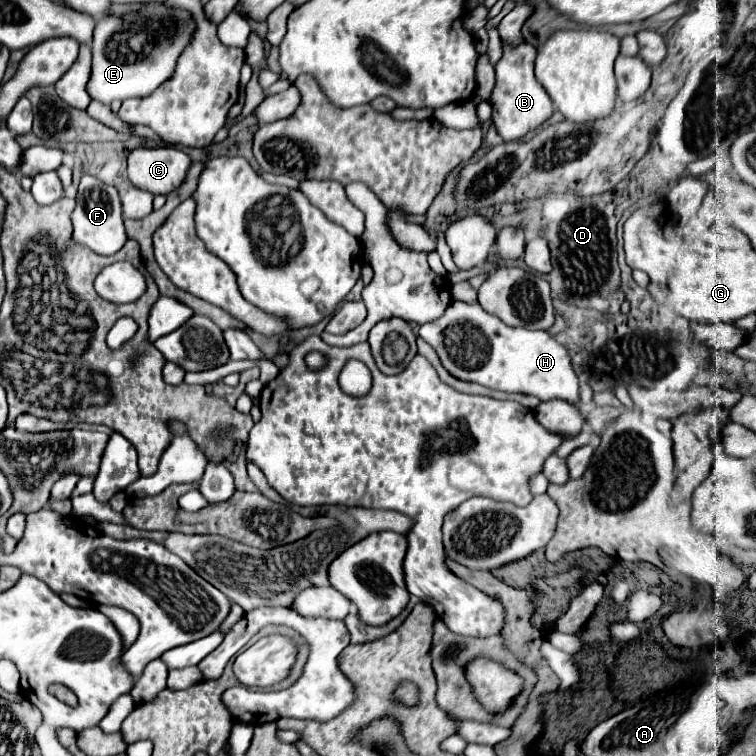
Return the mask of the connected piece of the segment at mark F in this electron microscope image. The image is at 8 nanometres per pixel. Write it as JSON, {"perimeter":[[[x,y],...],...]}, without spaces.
{"perimeter":[[[83,175],[79,183],[77,193],[77,207],[71,215],[73,221],[73,237],[71,241],[77,245],[85,245],[97,255],[115,255],[123,243],[127,241],[125,229],[123,229],[123,213],[121,213],[121,201],[117,195],[117,189],[111,185],[105,185],[93,175]]]}

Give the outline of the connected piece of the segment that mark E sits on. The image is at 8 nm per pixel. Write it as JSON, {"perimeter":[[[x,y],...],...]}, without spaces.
{"perimeter":[[[149,3],[139,13],[129,13],[123,19],[105,15],[93,35],[91,51],[93,65],[87,81],[87,93],[93,101],[111,105],[111,101],[125,101],[129,97],[147,97],[155,87],[171,77],[179,51],[195,29],[191,15],[183,9],[169,9],[163,3]]]}

